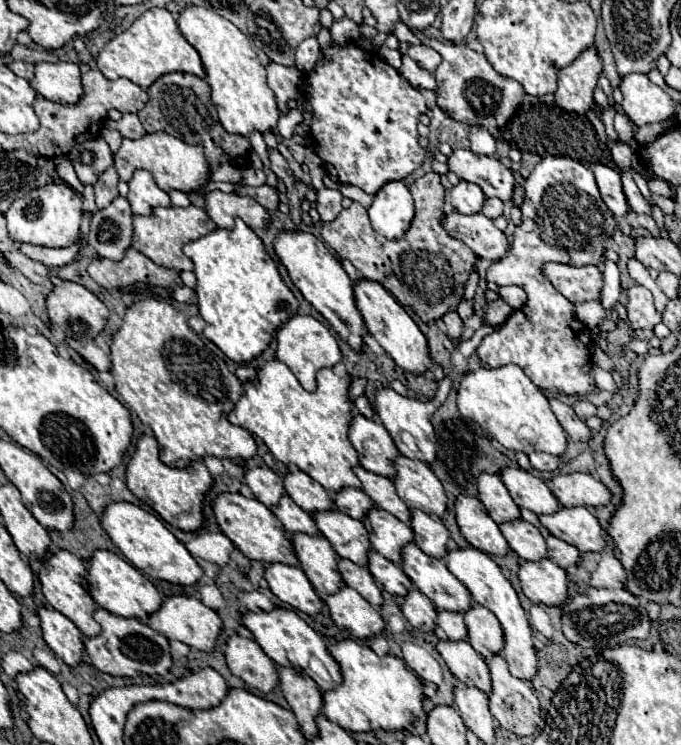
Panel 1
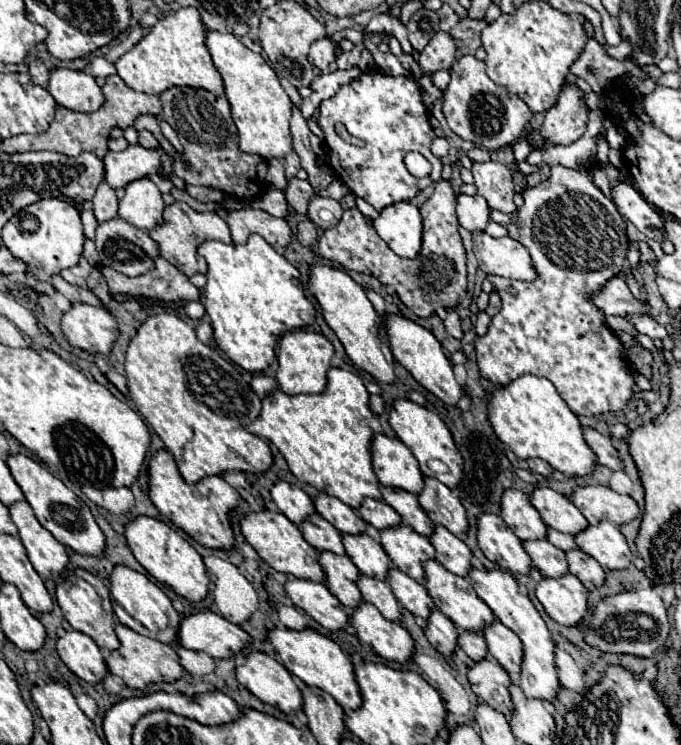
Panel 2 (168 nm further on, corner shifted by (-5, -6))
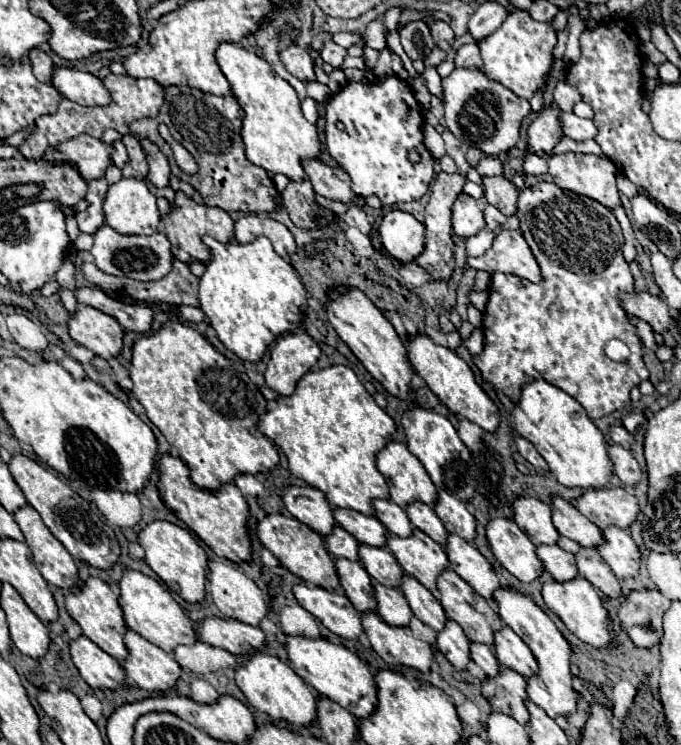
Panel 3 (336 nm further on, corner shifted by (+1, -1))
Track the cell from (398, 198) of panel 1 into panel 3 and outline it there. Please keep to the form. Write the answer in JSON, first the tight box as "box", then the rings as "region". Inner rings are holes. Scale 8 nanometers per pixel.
{"box":[379,210,425,262],"region":[[[391,210],[383,216],[379,238],[387,254],[399,262],[413,262],[425,244],[425,226],[415,216]]]}

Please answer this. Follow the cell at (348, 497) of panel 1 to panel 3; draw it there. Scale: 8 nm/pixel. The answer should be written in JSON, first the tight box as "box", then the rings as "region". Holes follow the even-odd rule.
{"box":[375,500,413,538],"region":[[[375,500],[375,516],[387,526],[391,534],[397,534],[401,538],[407,538],[413,534],[413,526],[401,506],[397,506],[393,500]]]}

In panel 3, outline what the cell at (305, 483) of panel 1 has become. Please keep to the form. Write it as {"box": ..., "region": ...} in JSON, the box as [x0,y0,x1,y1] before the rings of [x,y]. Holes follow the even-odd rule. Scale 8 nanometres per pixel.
{"box":[335,508,389,548],"region":[[[337,508],[335,520],[341,528],[345,528],[349,534],[353,534],[361,544],[385,548],[385,538],[389,538],[389,532],[375,516],[363,516],[355,510]]]}

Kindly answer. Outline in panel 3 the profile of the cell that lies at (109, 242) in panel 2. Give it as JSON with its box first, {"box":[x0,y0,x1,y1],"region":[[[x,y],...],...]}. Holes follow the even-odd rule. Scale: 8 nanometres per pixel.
{"box":[93,224,173,280],"region":[[[107,224],[101,226],[93,236],[93,256],[95,264],[101,272],[115,274],[115,276],[127,276],[133,280],[159,280],[173,268],[173,254],[171,244],[163,232],[151,234],[151,236],[123,236],[117,234]]]}

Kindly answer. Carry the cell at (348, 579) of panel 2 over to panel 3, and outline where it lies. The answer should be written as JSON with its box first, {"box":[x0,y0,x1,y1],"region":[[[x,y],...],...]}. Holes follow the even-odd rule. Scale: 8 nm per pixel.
{"box":[337,558,377,614],"region":[[[337,558],[337,572],[341,586],[345,590],[345,596],[351,600],[351,604],[365,614],[365,610],[377,610],[377,602],[373,602],[373,582],[363,568],[361,562],[351,562],[345,558]]]}

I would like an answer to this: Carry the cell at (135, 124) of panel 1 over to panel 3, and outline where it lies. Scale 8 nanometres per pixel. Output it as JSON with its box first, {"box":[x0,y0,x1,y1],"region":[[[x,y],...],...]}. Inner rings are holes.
{"box":[141,138,171,188],"region":[[[145,138],[141,140],[141,144],[147,154],[147,162],[149,162],[149,182],[153,182],[159,188],[169,186],[171,170],[169,170],[169,161],[165,158],[165,154],[153,142],[149,142]]]}

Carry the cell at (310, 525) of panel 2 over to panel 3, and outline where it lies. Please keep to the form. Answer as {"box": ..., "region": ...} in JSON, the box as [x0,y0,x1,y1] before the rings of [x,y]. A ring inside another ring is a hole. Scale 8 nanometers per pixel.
{"box":[325,526,359,562],"region":[[[337,526],[331,536],[325,536],[325,546],[335,558],[347,558],[353,562],[359,560],[359,554],[357,554],[359,542],[341,526]]]}

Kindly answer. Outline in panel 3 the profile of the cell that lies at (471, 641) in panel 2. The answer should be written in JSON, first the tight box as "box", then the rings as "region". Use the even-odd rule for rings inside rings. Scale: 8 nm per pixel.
{"box":[471,644,501,678],"region":[[[471,644],[471,658],[489,678],[493,678],[493,674],[497,674],[497,670],[501,668],[493,650],[487,644]]]}

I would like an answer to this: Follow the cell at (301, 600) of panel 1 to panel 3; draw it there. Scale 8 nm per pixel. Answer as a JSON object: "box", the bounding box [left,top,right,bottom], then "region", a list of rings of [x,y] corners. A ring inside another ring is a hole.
{"box":[293,584,363,640],"region":[[[297,584],[293,588],[293,594],[307,612],[311,612],[325,628],[329,628],[337,636],[357,640],[357,636],[363,632],[361,616],[349,602],[349,598],[345,598],[345,594],[307,584]]]}

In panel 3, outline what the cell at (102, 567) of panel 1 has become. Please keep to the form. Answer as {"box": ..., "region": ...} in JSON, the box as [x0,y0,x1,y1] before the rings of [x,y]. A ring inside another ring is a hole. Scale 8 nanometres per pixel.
{"box":[121,570,199,652],"region":[[[129,570],[123,574],[121,578],[121,608],[123,608],[123,614],[125,614],[125,622],[127,626],[141,634],[145,640],[153,642],[155,646],[161,646],[165,652],[173,652],[175,646],[179,644],[185,644],[185,646],[193,646],[199,638],[197,638],[197,632],[193,628],[193,622],[189,620],[189,616],[185,614],[185,610],[173,600],[171,592],[159,584],[157,580],[141,574],[141,572],[135,572],[135,570]]]}

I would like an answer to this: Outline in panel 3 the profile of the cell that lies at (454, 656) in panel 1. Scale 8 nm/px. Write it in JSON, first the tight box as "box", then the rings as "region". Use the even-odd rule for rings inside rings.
{"box":[483,666,529,724],"region":[[[501,666],[499,676],[487,678],[483,682],[483,696],[493,704],[497,712],[503,712],[507,716],[513,716],[519,724],[529,724],[529,712],[525,706],[527,694],[525,694],[525,678],[517,674],[515,670],[509,670]]]}

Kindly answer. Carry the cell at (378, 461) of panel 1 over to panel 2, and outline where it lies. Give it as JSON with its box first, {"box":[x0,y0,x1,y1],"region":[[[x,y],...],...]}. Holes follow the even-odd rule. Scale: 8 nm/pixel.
{"box":[371,433,423,495],"region":[[[375,433],[371,443],[373,471],[385,487],[405,489],[417,495],[423,489],[423,475],[411,449],[397,437]]]}

